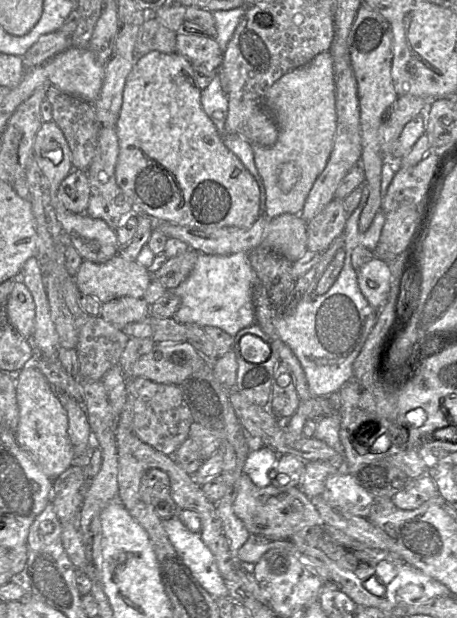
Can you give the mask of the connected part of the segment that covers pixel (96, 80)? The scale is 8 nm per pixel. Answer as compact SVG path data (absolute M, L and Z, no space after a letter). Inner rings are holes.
M70 47L45 63L49 85L93 104L99 97L105 66L86 48Z

